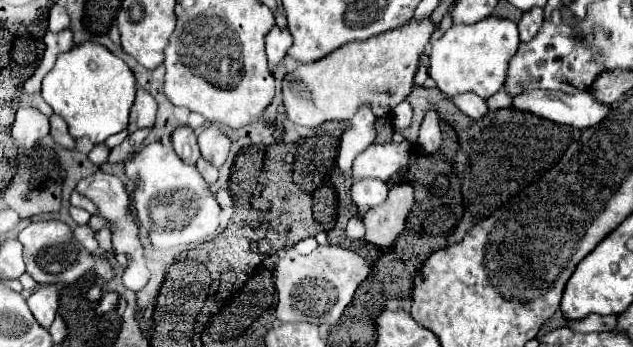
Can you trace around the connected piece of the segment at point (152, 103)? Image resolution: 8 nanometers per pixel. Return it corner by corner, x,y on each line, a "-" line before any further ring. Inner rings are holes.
138,88
136,90
136,100
130,108
128,130
134,132
138,128
152,128
154,118
156,118
156,100
144,88

